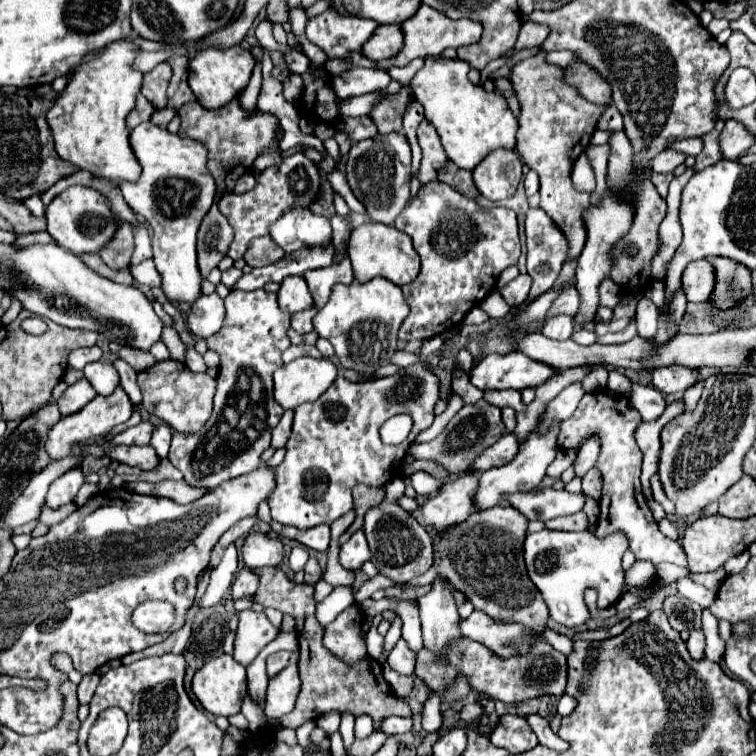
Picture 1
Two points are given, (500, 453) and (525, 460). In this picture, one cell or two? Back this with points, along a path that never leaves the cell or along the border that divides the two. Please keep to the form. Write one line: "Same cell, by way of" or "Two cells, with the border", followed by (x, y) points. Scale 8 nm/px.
Two cells, with the border (478, 475), (488, 469), (501, 467), (513, 461), (514, 457), (518, 454), (519, 445)

